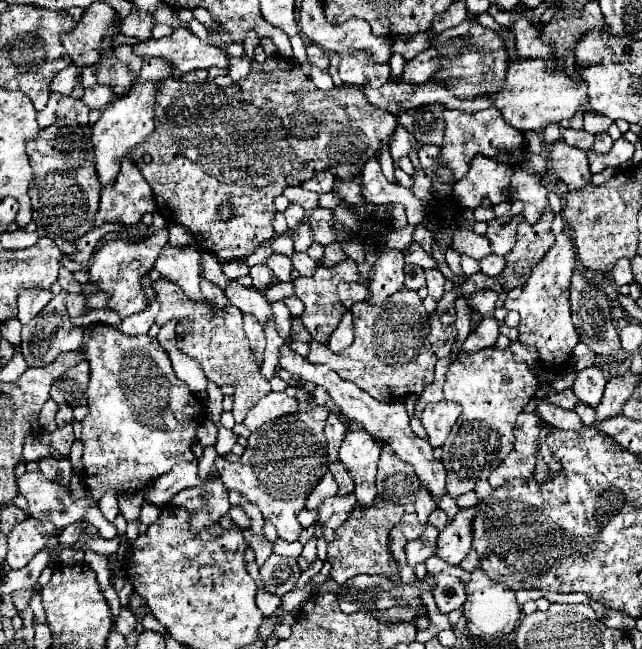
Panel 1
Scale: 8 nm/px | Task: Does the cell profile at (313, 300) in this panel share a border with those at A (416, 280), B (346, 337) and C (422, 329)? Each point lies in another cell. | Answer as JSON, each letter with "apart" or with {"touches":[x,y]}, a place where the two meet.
{"A":"apart","B":{"touches":[335,327]},"C":{"touches":[319,342]}}

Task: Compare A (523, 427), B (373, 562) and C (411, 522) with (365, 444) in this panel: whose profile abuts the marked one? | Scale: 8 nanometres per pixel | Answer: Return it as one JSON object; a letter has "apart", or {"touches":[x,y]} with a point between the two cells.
{"A":"apart","B":{"touches":[367,507]},"C":"apart"}

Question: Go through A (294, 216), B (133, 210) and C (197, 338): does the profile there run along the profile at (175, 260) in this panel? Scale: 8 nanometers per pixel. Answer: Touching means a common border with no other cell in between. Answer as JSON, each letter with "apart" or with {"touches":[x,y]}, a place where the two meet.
{"A":"apart","B":"apart","C":{"touches":[181,289]}}

